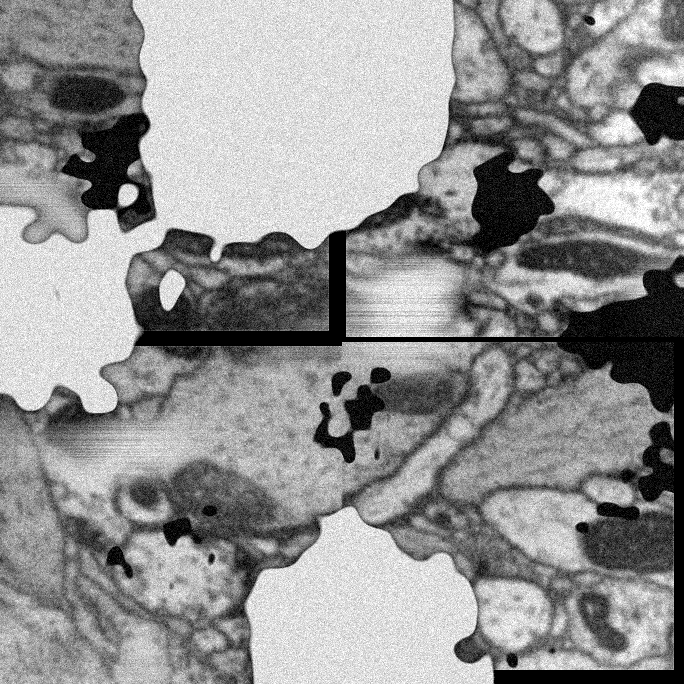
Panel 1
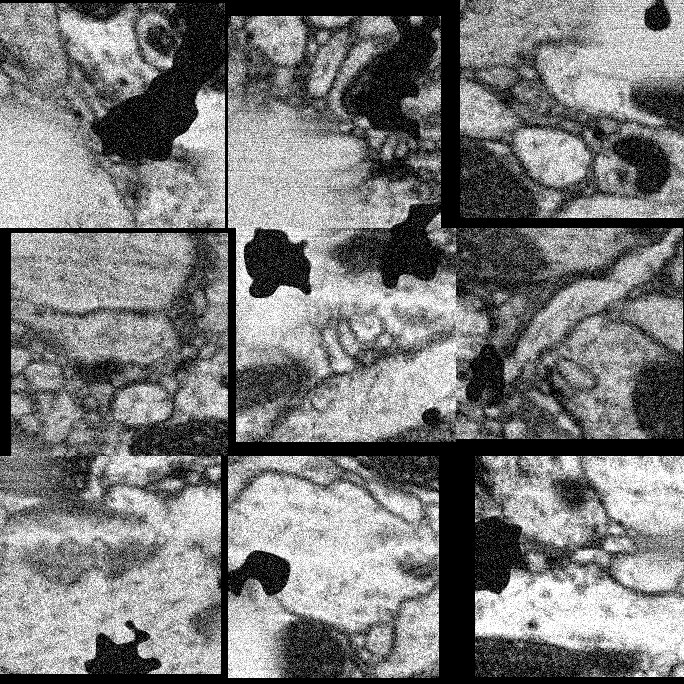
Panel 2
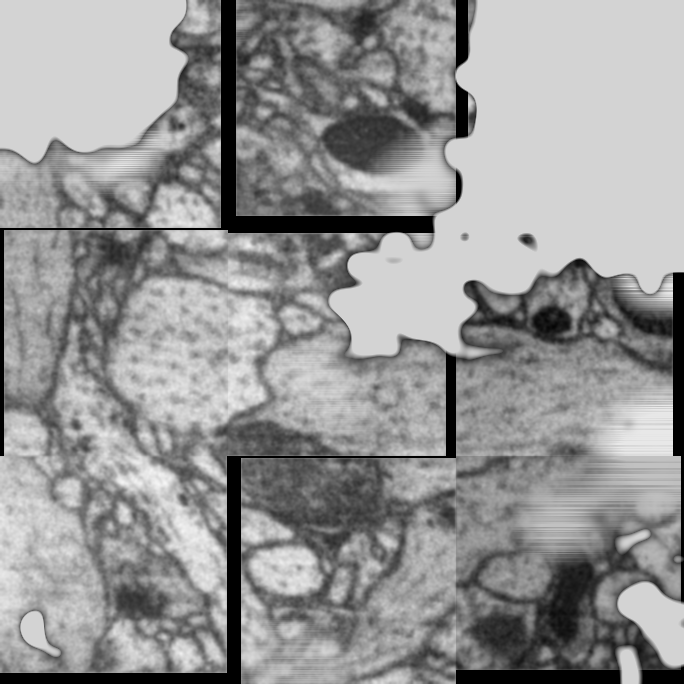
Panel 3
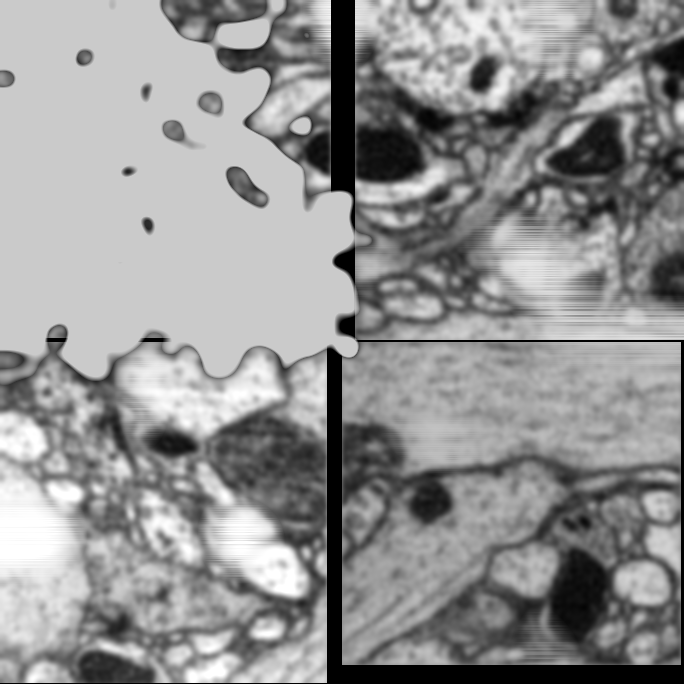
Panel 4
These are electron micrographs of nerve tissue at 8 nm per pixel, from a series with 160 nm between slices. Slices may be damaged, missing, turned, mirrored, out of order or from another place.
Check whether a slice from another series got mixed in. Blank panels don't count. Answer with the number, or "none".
none

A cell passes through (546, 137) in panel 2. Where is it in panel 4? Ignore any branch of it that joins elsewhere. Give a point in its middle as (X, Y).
(645, 583)

